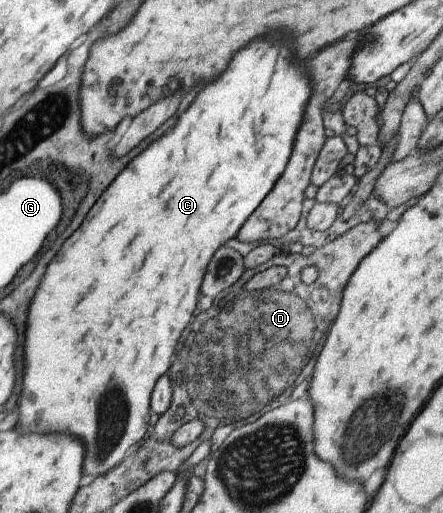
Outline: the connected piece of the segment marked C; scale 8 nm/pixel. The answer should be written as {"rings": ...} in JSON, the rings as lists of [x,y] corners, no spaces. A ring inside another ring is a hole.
{"rings":[[[273,35],[269,39],[257,39],[251,45],[247,45],[243,51],[235,55],[229,69],[211,85],[205,87],[197,95],[197,101],[187,109],[187,113],[181,115],[179,123],[173,127],[171,133],[151,143],[140,155],[135,157],[127,167],[113,180],[113,183],[101,194],[101,197],[87,212],[85,223],[79,225],[79,229],[63,243],[59,253],[49,263],[35,297],[29,305],[27,325],[25,325],[25,369],[21,379],[21,395],[17,399],[17,431],[21,433],[69,433],[83,441],[85,445],[85,461],[83,461],[83,475],[95,475],[103,477],[108,471],[117,467],[127,456],[127,449],[139,443],[145,433],[149,431],[149,411],[151,391],[161,375],[165,375],[173,367],[171,359],[177,354],[177,341],[183,333],[183,329],[189,325],[193,311],[197,307],[199,287],[203,281],[203,275],[207,271],[207,265],[213,257],[213,253],[225,245],[233,235],[239,231],[239,227],[249,219],[249,215],[259,207],[259,203],[265,199],[267,191],[273,189],[279,175],[285,171],[285,165],[291,157],[293,137],[301,125],[303,109],[309,99],[309,79],[303,71],[293,71],[291,63],[287,63],[287,49],[283,41],[279,41],[279,35]]]}

